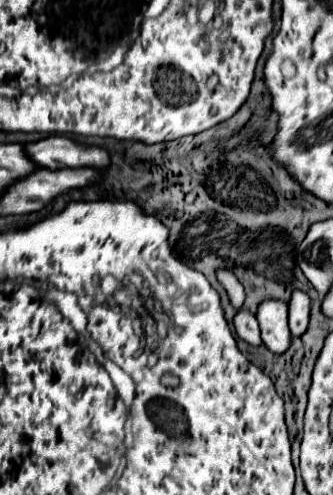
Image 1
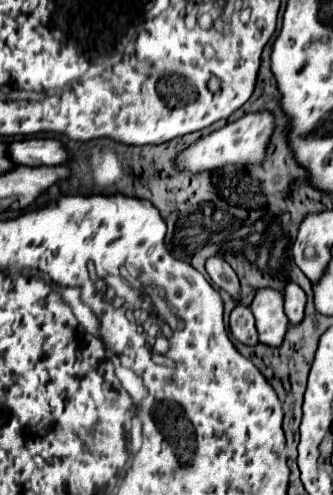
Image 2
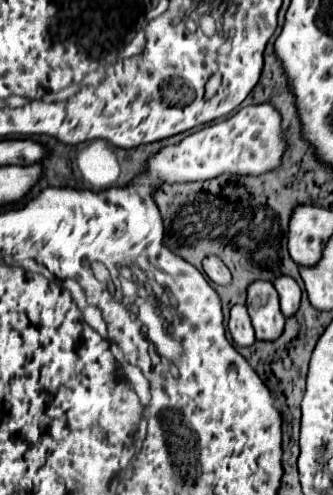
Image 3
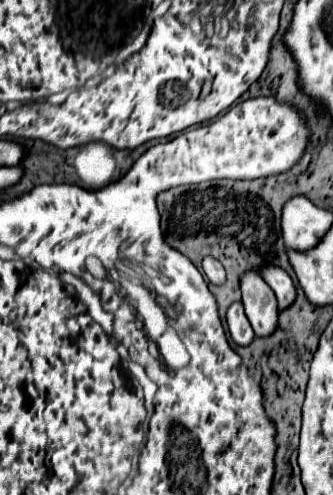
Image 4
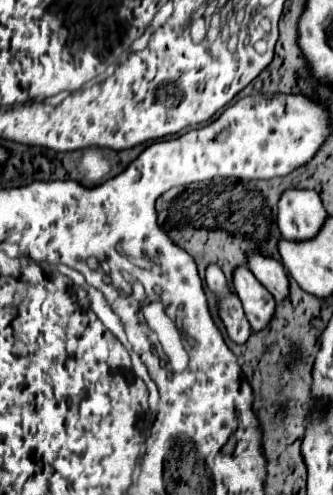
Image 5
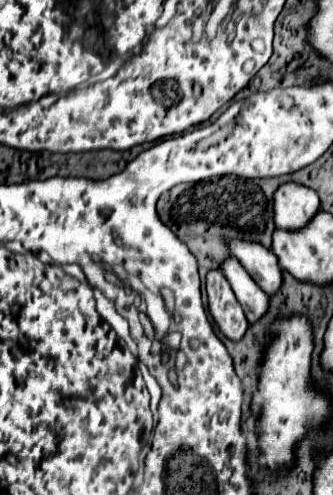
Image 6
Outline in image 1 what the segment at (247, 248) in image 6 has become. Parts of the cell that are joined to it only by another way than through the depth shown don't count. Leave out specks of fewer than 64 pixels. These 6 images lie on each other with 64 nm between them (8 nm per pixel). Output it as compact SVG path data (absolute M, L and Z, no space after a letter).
M294 292L292 300L288 302L290 310L290 330L292 336L302 336L308 328L308 316L310 316L310 298L304 292Z

